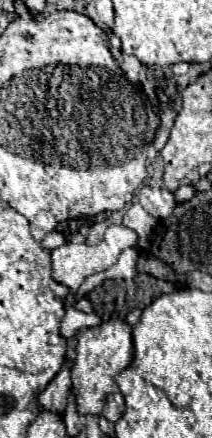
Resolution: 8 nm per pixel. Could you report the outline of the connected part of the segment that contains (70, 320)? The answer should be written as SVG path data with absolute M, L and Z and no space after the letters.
M67 308L67 314L61 322L61 334L65 338L71 338L77 330L87 328L87 322L89 322L89 328L91 328L91 326L99 326L102 320L97 314L85 314L85 312L79 312L77 308Z

